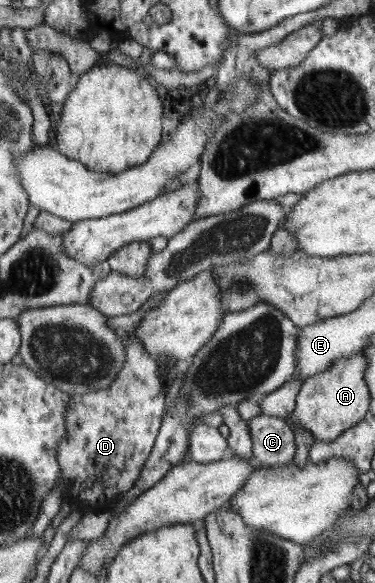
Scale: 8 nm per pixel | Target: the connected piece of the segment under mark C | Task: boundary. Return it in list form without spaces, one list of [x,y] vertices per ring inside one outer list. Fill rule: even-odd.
[[[260,414],[247,423],[252,437],[253,458],[261,467],[293,463],[296,441],[286,419]]]

